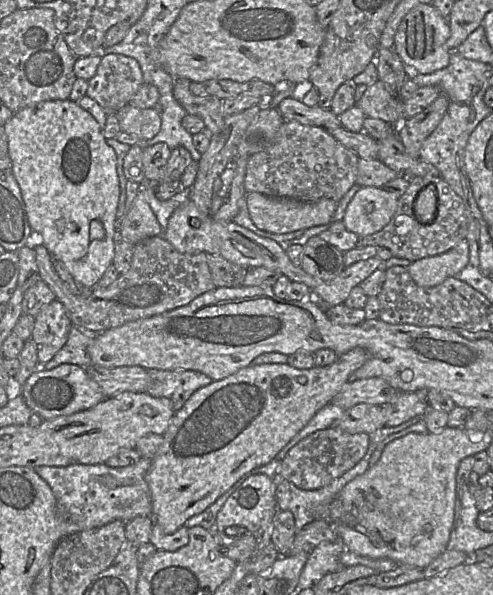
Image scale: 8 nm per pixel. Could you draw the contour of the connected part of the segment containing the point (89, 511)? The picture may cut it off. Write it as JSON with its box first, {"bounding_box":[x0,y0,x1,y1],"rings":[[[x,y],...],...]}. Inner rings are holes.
{"bounding_box":[33,457,152,531],"rings":[[[142,457],[137,463],[125,467],[111,467],[104,463],[38,466],[33,469],[51,487],[62,518],[75,523],[79,531],[83,531],[115,520],[126,524],[137,516],[150,516],[152,500],[145,477],[151,463],[151,459]]]}

